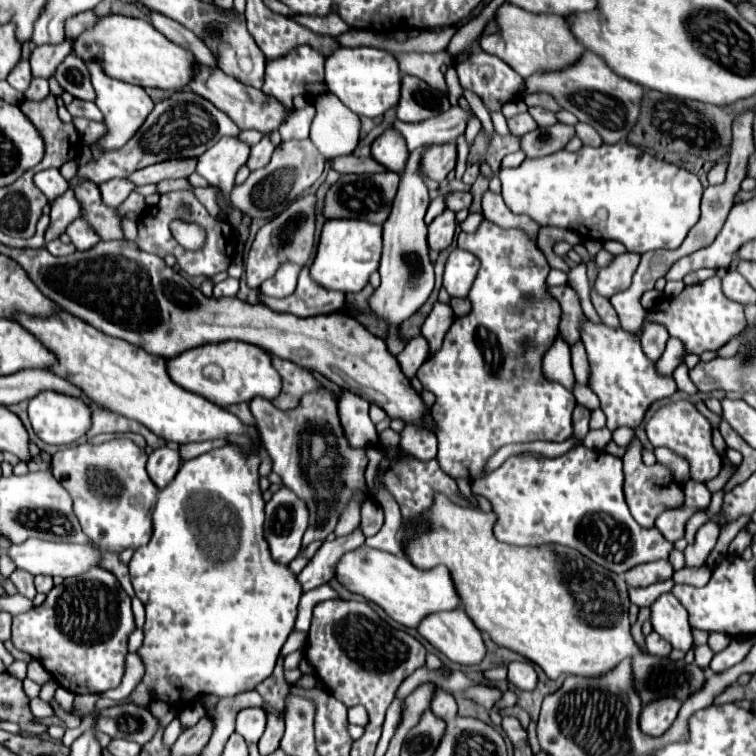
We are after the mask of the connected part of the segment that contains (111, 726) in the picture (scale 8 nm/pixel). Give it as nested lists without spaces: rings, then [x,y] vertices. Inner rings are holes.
[[[126,702],[126,704],[104,708],[100,712],[100,718],[96,720],[96,730],[108,734],[112,740],[124,738],[144,746],[156,734],[158,722],[150,714],[150,710]]]

